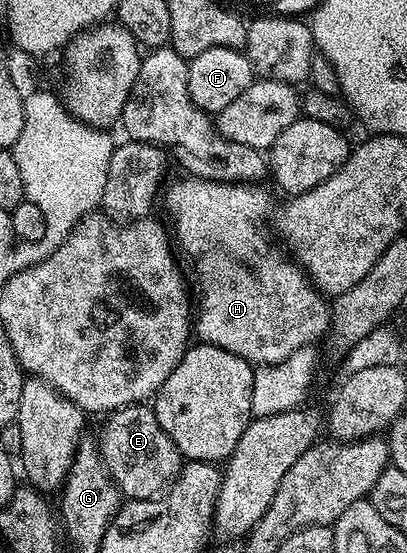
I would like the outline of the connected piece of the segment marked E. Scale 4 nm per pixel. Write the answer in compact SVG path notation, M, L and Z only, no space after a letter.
M133 405L111 412L98 434L100 456L116 482L121 496L129 499L155 499L180 474L182 456L170 437L158 425L155 410L148 405Z

